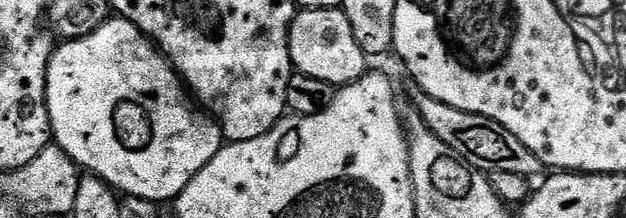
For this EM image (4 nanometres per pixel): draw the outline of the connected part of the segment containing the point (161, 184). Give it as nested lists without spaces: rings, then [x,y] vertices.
[[[114,16],[91,35],[54,48],[45,72],[45,98],[55,144],[86,174],[103,179],[126,198],[172,202],[215,159],[223,144],[220,125],[194,104],[165,54],[123,17]]]

